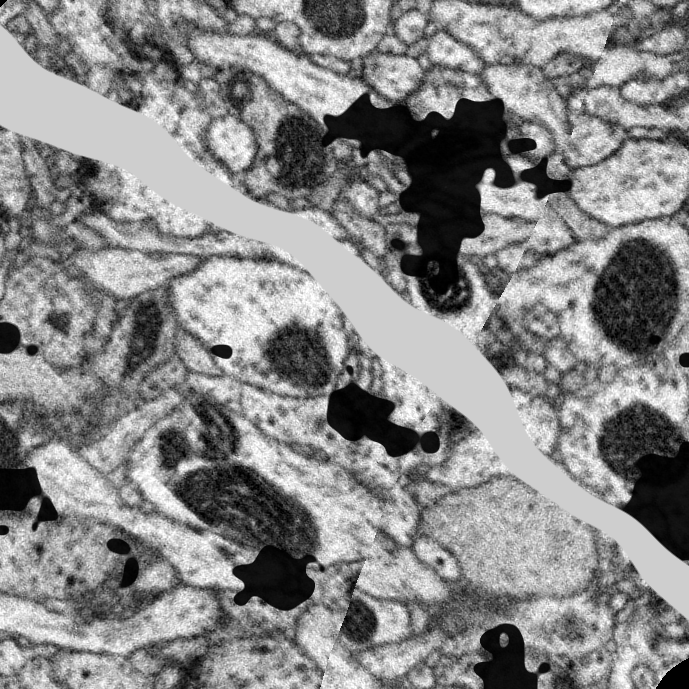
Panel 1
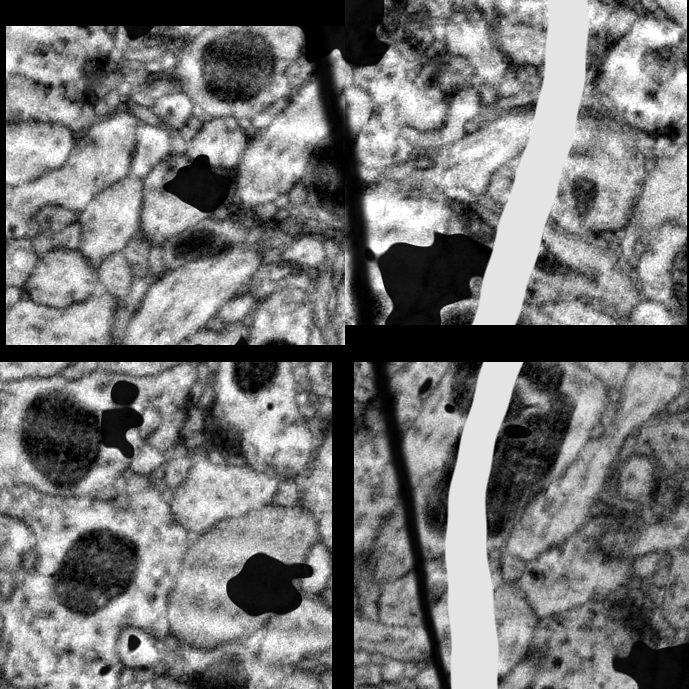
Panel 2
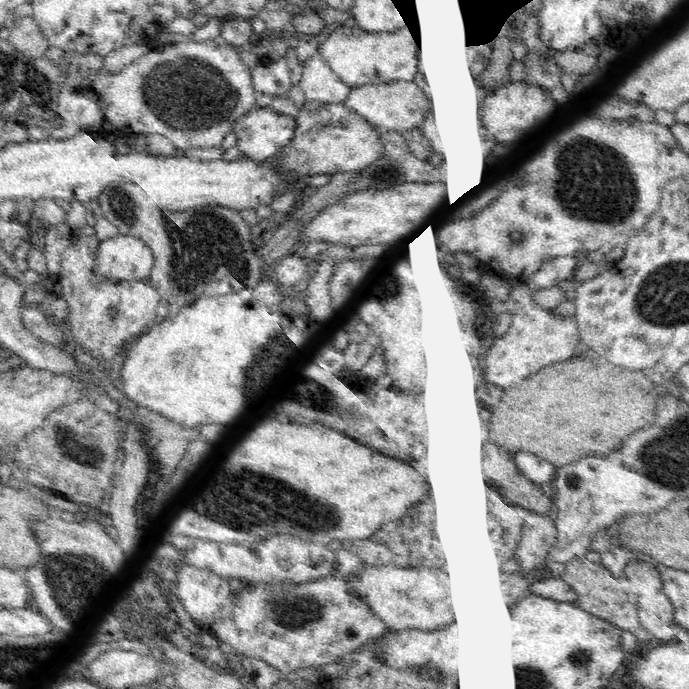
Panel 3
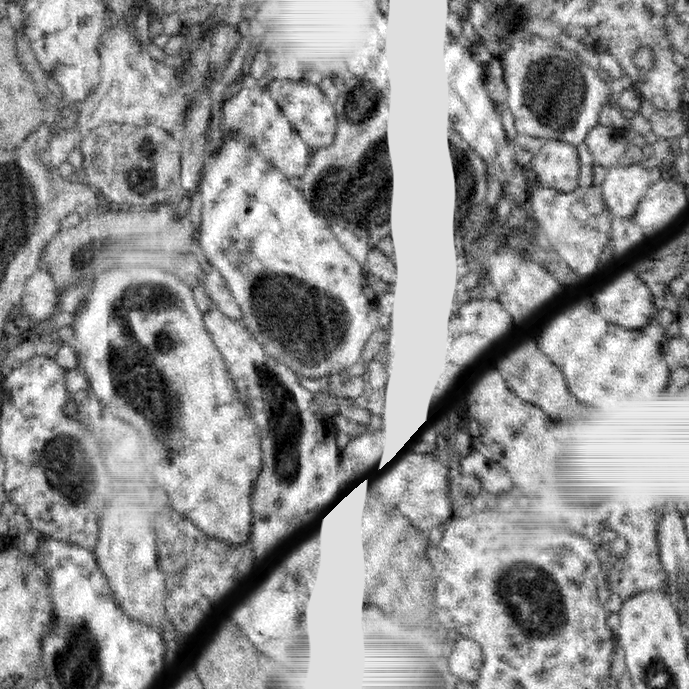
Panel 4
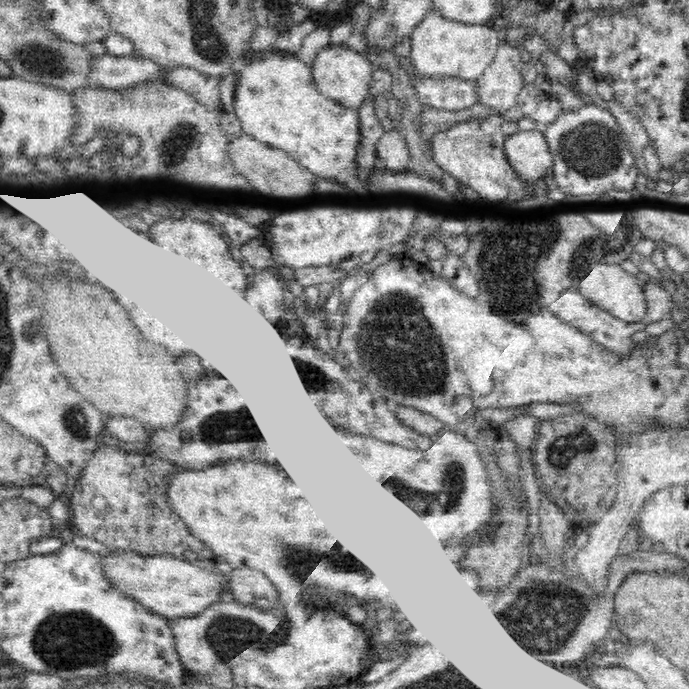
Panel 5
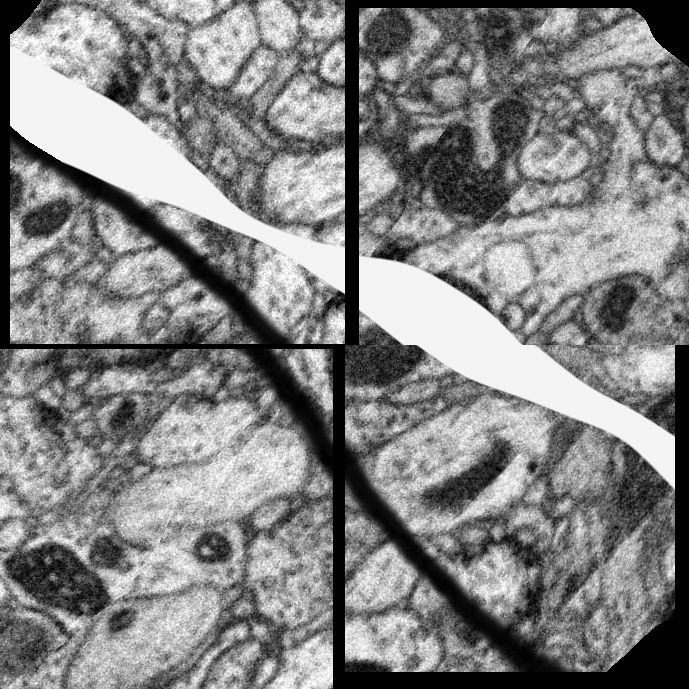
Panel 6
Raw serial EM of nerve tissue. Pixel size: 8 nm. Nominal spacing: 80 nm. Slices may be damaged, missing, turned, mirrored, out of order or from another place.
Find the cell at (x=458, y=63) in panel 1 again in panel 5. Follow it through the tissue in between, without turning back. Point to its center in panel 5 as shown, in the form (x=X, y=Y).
(x=502, y=83)

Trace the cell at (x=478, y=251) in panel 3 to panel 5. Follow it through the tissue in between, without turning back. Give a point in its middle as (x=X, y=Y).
(x=183, y=160)

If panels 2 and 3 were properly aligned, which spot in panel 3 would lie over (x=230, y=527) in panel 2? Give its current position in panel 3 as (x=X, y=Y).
(x=551, y=373)

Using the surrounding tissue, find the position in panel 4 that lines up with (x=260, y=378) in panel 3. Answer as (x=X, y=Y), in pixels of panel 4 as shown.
(x=287, y=300)

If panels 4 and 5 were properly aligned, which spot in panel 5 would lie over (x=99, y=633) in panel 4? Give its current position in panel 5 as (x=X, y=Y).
(x=88, y=617)

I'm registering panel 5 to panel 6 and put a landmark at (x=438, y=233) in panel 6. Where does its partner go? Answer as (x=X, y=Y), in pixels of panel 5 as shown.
(x=459, y=289)

